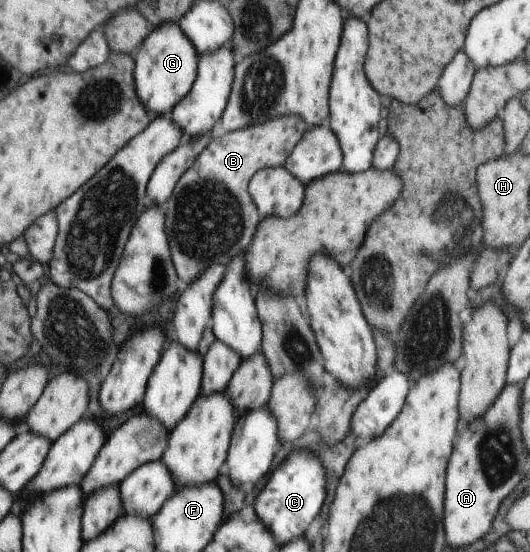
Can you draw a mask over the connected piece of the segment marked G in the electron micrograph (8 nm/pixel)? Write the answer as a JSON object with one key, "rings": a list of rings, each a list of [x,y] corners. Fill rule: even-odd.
{"rings":[[[172,21],[150,28],[144,43],[134,53],[134,57],[138,97],[142,99],[146,111],[152,116],[168,115],[180,99],[183,99],[192,89],[200,62],[198,51],[190,43],[190,39],[186,39],[186,35],[178,27],[178,22]]]}

